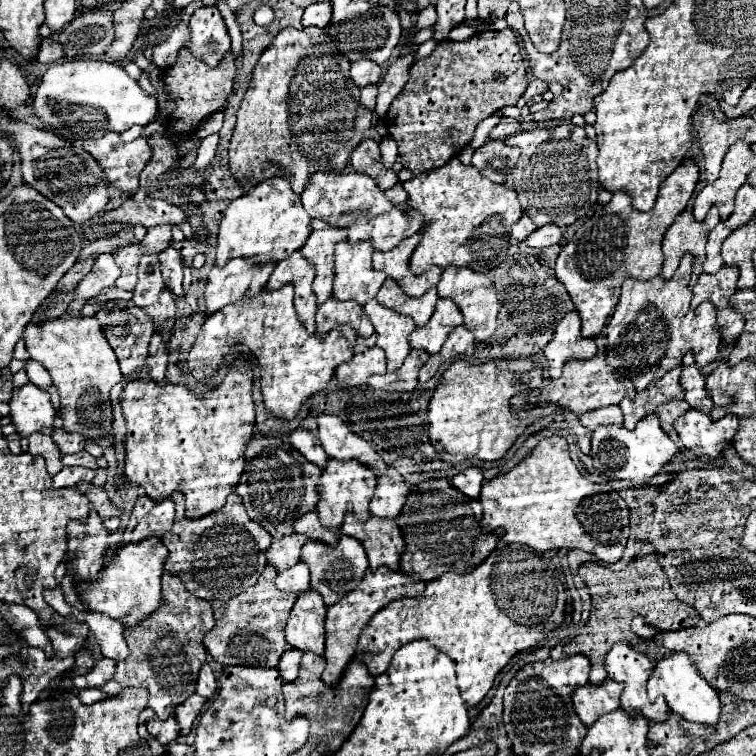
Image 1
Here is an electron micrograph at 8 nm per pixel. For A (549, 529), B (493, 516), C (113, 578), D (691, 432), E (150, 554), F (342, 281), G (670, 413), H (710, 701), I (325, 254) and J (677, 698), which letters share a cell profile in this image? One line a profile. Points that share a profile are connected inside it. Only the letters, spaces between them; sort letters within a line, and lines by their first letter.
A B
C E
D
F
G
H J
I

